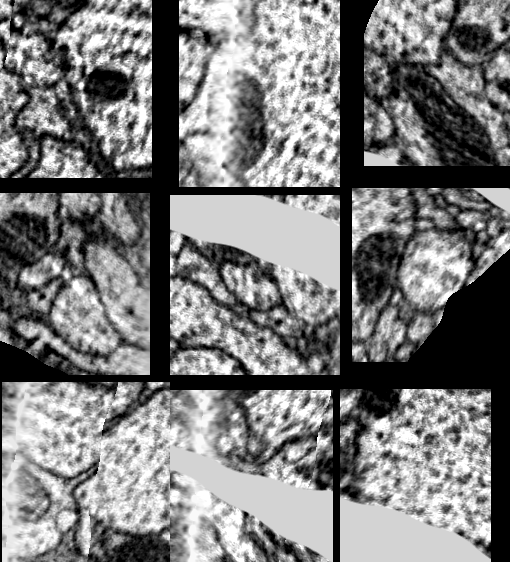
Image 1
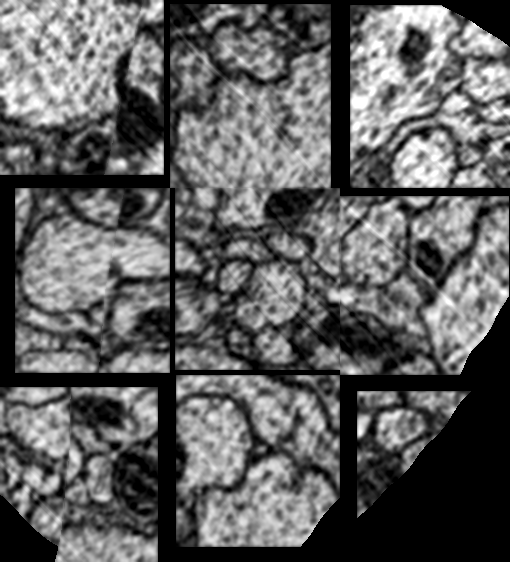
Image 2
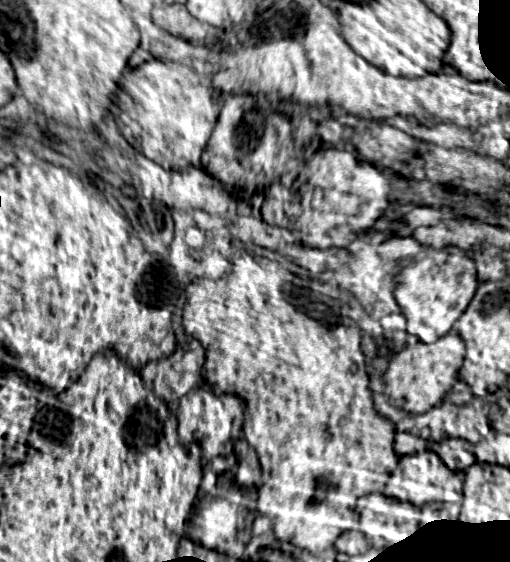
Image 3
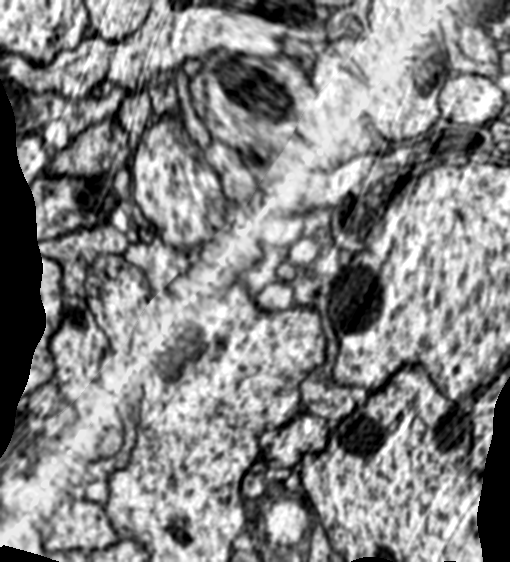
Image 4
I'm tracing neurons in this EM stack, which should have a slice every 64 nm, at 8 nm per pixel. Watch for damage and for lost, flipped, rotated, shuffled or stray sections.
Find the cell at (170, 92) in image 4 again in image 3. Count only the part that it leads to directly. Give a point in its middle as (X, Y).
(338, 130)

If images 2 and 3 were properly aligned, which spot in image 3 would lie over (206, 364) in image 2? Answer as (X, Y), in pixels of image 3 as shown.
(334, 89)

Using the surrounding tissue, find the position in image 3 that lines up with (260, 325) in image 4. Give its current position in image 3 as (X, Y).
(234, 289)

